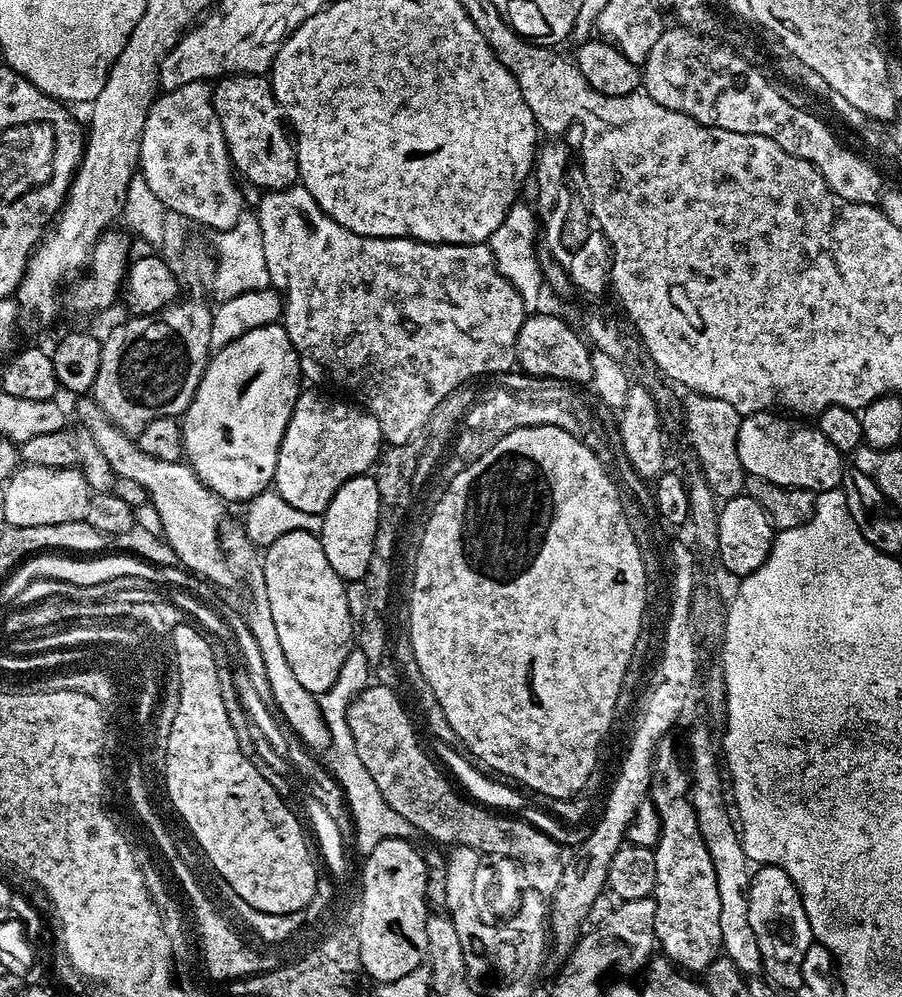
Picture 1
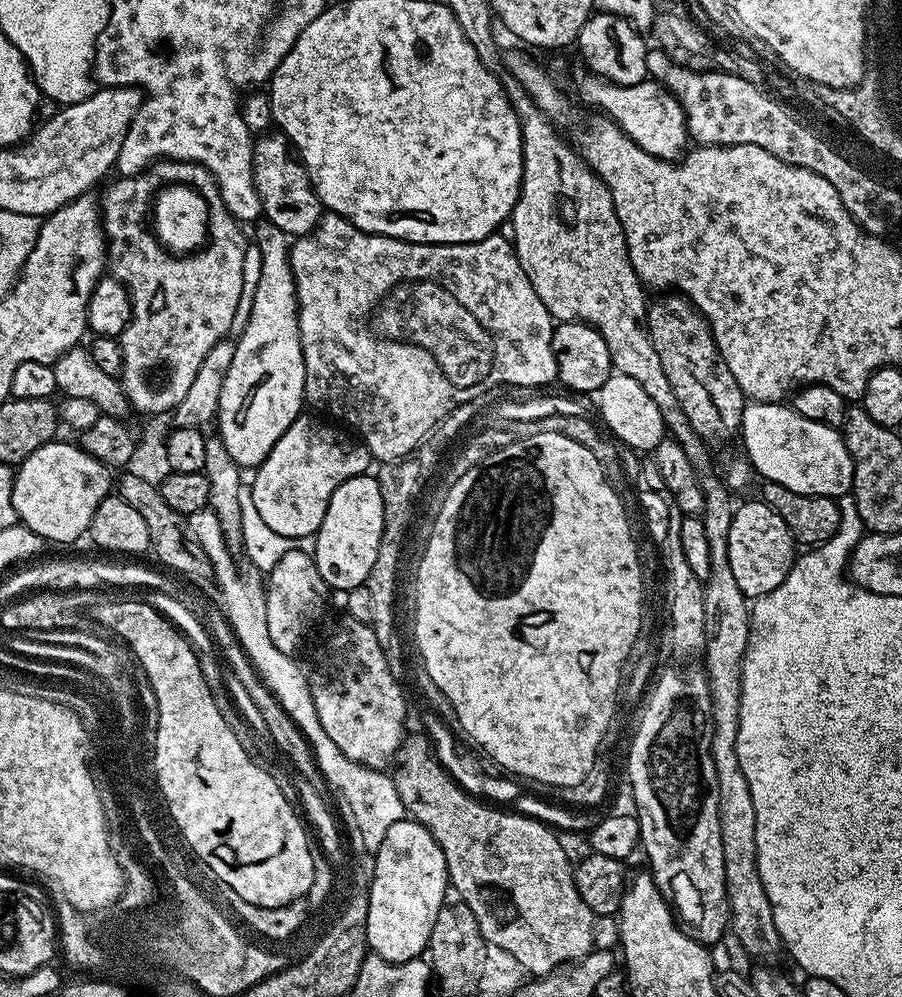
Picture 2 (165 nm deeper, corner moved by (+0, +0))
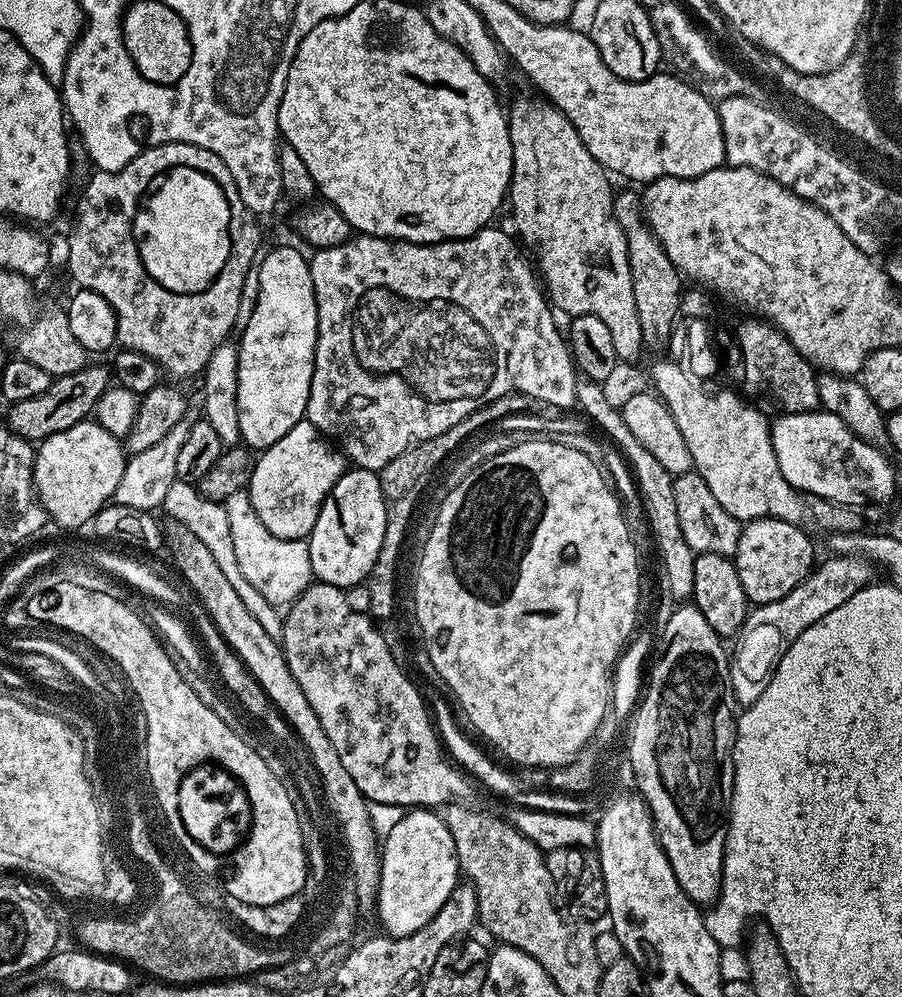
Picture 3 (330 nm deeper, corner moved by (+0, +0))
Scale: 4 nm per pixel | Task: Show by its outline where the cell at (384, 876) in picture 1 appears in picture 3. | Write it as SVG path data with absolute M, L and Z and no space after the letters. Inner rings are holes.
M408 810L405 811L402 822L398 822L398 826L394 826L394 830L382 840L382 859L380 862L380 889L376 895L376 906L374 909L375 915L380 915L380 924L385 933L391 934L393 936L407 936L409 932L417 932L422 930L422 926L426 922L432 920L434 914L438 914L440 905L443 901L448 899L448 894L453 892L458 883L458 869L460 863L456 857L456 851L454 850L454 838L448 835L448 827L444 821L443 815L440 815L432 810Z

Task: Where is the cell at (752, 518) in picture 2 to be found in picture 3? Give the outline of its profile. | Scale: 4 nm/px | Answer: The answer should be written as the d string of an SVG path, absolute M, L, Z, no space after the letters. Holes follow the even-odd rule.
M774 518L747 521L740 529L734 563L742 590L746 590L749 601L759 606L778 598L786 598L794 586L798 586L812 573L818 555L812 549L812 540L803 532L800 524L782 522Z

